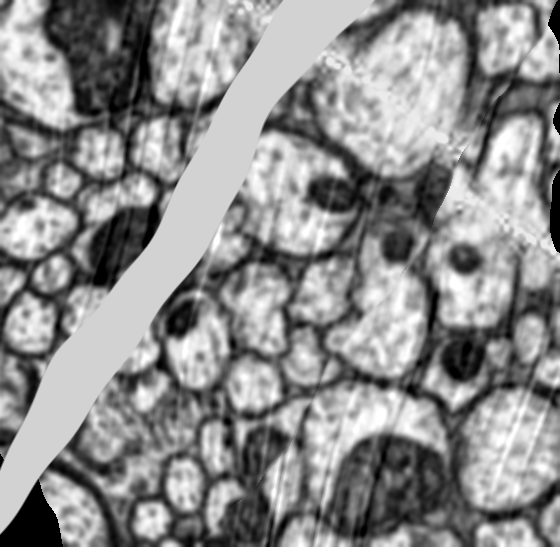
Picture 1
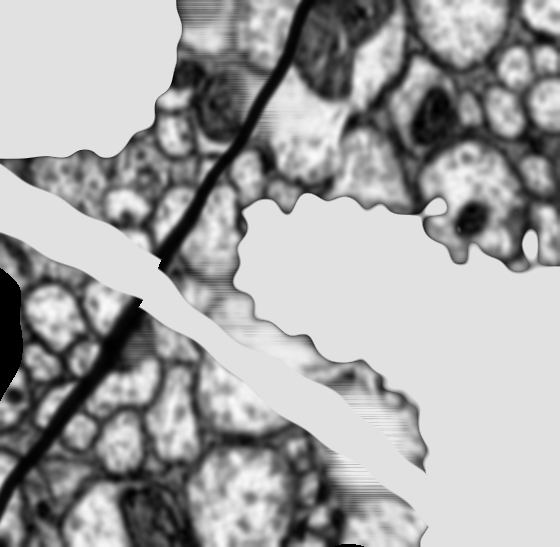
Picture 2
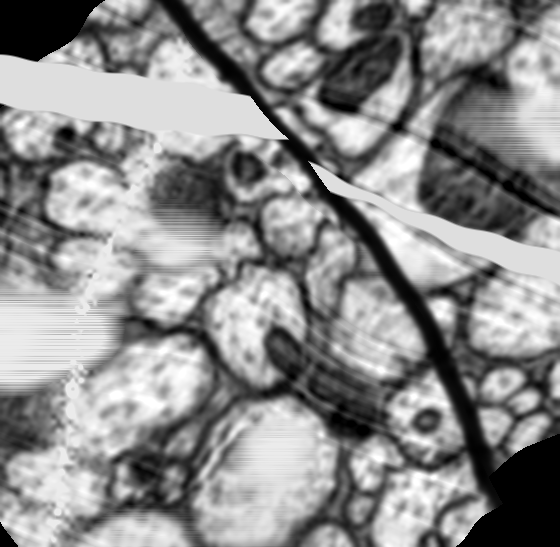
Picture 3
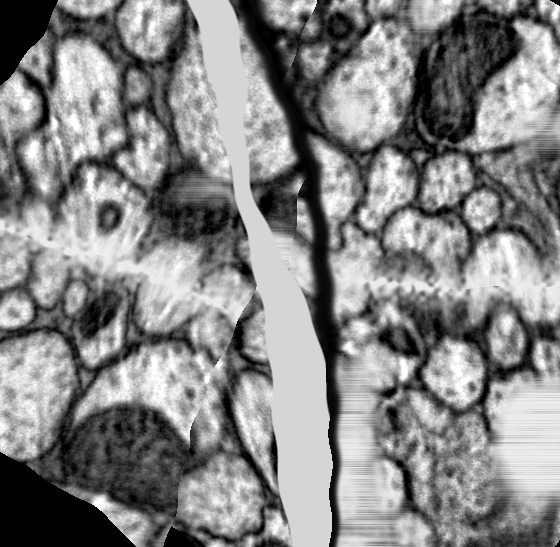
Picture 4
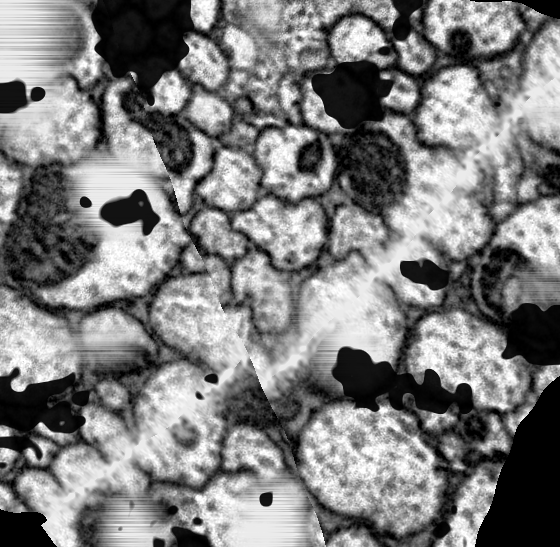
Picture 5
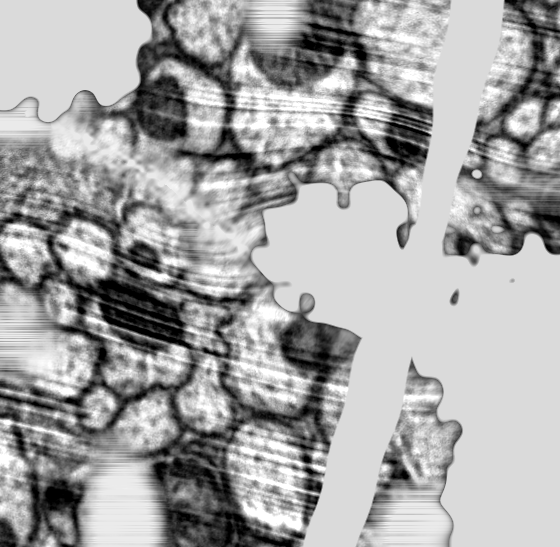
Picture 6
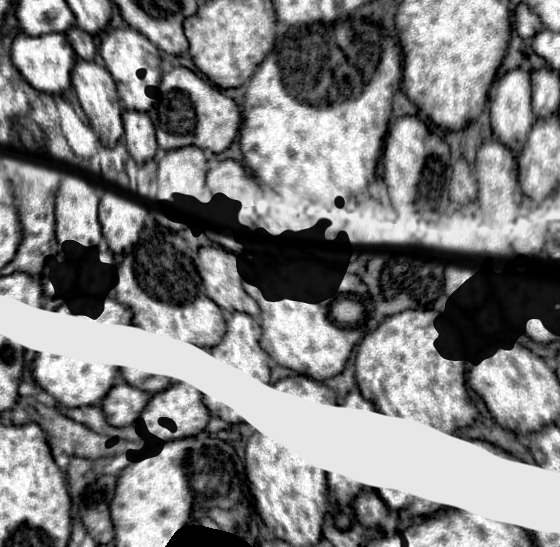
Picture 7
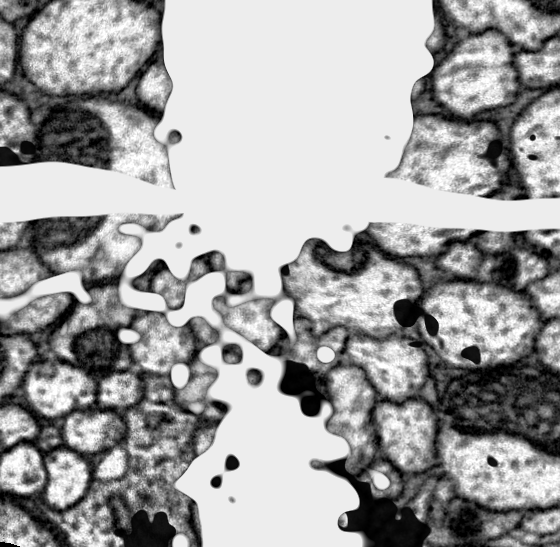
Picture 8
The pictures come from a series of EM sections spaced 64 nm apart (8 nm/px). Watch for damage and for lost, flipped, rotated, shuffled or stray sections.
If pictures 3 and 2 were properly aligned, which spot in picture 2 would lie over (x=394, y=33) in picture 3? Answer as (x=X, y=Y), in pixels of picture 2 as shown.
(x=217, y=73)

